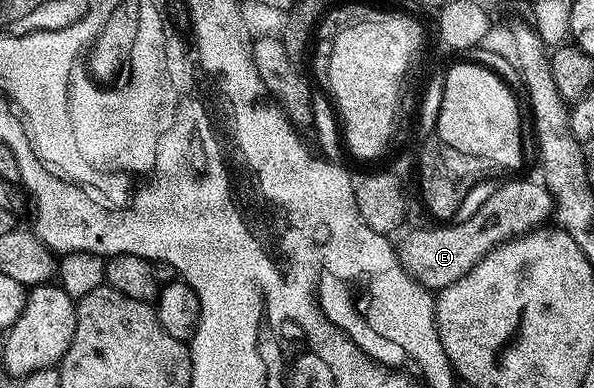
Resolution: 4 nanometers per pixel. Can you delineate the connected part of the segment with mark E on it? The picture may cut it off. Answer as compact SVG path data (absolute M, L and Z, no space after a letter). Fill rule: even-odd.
M535 180L535 182L506 182L503 186L500 184L494 186L492 196L488 196L488 200L484 200L484 205L480 208L480 212L476 212L476 216L468 216L468 220L463 222L455 221L453 224L438 224L435 230L414 230L406 239L401 243L397 243L396 249L398 252L398 259L402 265L402 271L408 276L412 276L412 280L416 280L425 290L431 292L437 292L442 290L448 284L452 284L456 280L460 280L460 276L464 276L469 270L480 261L480 259L487 254L488 251L493 250L495 246L501 246L503 242L508 242L512 238L518 238L521 234L525 234L529 231L539 229L543 225L542 222L545 218L551 217L554 208L554 199L550 196L550 191L546 189L545 185L541 181Z

